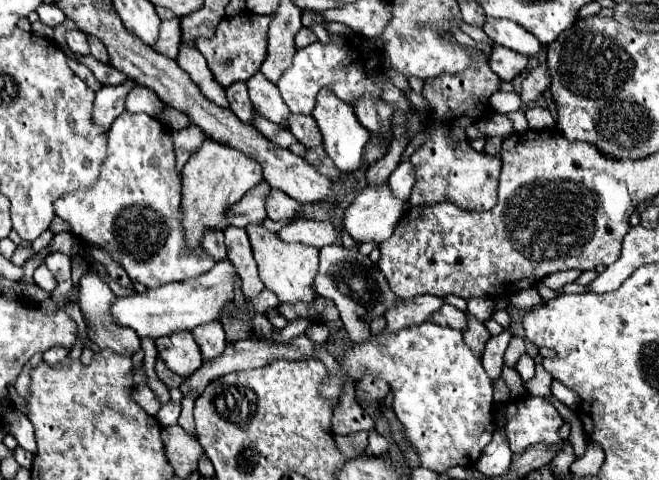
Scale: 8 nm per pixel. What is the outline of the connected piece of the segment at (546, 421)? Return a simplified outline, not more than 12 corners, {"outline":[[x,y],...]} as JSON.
{"outline":[[545,398],[507,404],[509,444],[559,442],[563,420]]}

